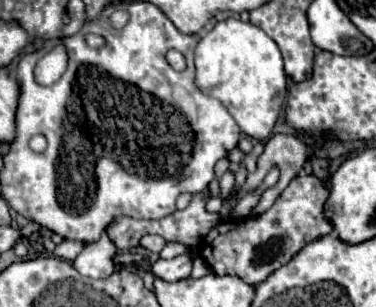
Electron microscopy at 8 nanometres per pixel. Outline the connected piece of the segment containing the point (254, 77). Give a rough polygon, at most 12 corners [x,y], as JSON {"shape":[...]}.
{"shape":[[228,17],[196,47],[196,87],[242,133],[270,137],[286,97],[280,49]]}

